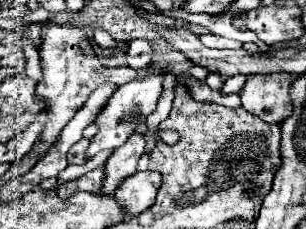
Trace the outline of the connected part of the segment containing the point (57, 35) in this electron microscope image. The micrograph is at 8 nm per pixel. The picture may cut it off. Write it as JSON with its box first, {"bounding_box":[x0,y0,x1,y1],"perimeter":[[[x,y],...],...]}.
{"bounding_box":[37,21,151,157],"perimeter":[[[45,21],[43,25],[43,49],[41,49],[41,65],[43,65],[43,79],[37,85],[37,97],[45,101],[45,111],[47,111],[47,121],[45,127],[39,135],[37,141],[43,143],[45,151],[39,151],[41,157],[47,153],[49,147],[55,145],[59,139],[61,129],[71,121],[71,115],[83,107],[87,101],[87,95],[95,91],[103,83],[113,83],[113,85],[125,85],[137,79],[145,79],[151,75],[149,67],[143,69],[131,69],[131,67],[103,67],[97,59],[97,55],[91,49],[91,43],[87,35],[83,33],[81,27],[77,27],[75,21],[69,21],[67,25],[59,27],[53,21]]]}

